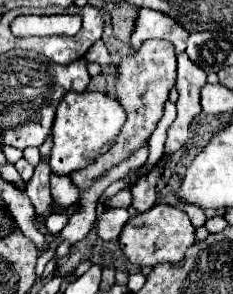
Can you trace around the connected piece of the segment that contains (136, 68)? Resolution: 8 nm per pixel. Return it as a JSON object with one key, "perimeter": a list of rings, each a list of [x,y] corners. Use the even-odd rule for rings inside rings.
{"perimeter":[[[144,42],[138,52],[122,58],[122,62],[118,64],[116,98],[126,108],[128,118],[126,118],[126,124],[124,124],[116,144],[104,156],[100,156],[94,164],[86,166],[84,170],[76,170],[76,174],[70,176],[74,186],[80,192],[84,192],[88,186],[92,186],[94,180],[98,176],[102,176],[106,170],[110,170],[112,166],[126,160],[134,150],[138,150],[150,138],[158,120],[162,118],[164,102],[168,100],[168,92],[174,84],[176,84],[176,52],[170,42]]]}

